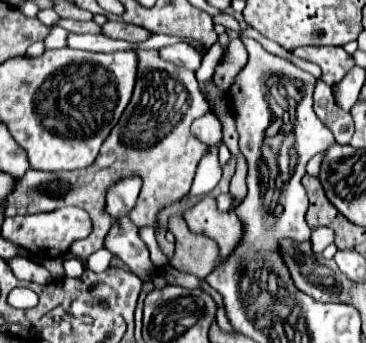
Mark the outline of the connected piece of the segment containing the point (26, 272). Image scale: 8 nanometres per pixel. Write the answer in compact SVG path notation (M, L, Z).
M15 258L15 260L9 262L9 266L13 268L13 274L19 280L37 282L37 284L49 284L53 280L53 276L47 272L47 268L43 268L39 262L33 262L33 260Z

